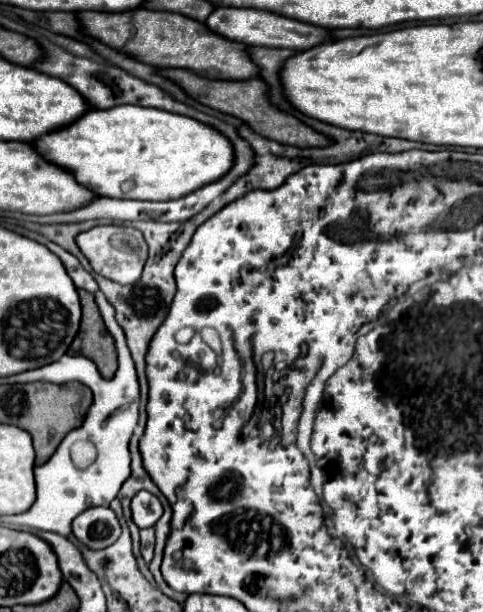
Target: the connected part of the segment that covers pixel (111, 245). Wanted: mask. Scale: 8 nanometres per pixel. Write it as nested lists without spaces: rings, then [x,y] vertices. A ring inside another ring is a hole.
[[[95,226],[79,234],[77,244],[97,274],[119,284],[135,284],[141,278],[143,266],[147,262],[147,244],[139,230],[125,232],[123,226]]]

